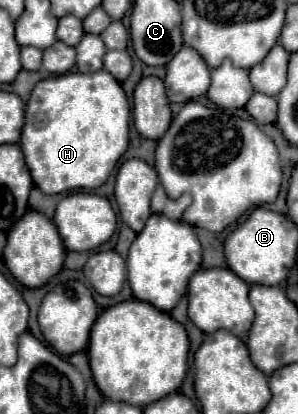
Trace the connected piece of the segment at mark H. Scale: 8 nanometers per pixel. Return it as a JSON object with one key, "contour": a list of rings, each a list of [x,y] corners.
{"contour":[[[105,69],[85,75],[71,71],[65,75],[43,79],[31,91],[27,109],[25,109],[25,127],[21,137],[21,149],[25,153],[27,167],[31,171],[33,183],[49,195],[57,195],[69,189],[97,189],[101,187],[111,171],[115,169],[119,157],[127,151],[129,145],[129,101],[127,95],[115,77]]]}

